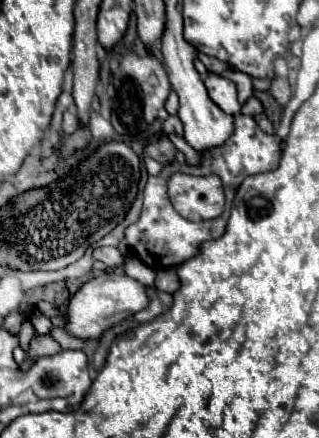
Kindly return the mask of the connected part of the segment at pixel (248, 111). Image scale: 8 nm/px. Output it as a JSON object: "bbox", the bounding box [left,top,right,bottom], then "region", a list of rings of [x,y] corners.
{"bbox":[241,96,263,116],"region":[[[252,96],[241,108],[241,113],[245,115],[255,116],[263,112],[262,103],[255,97]]]}

